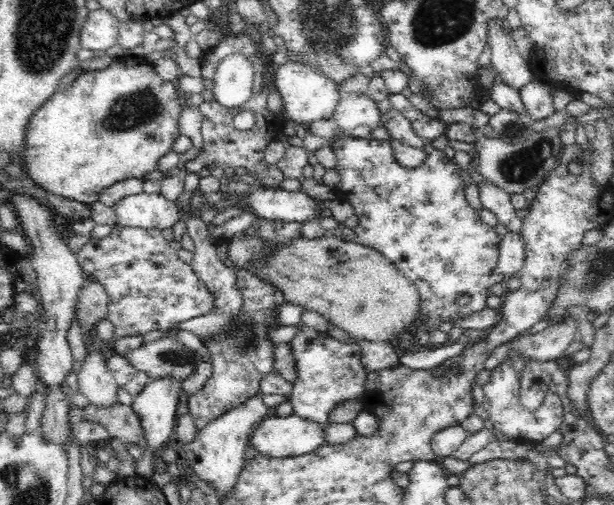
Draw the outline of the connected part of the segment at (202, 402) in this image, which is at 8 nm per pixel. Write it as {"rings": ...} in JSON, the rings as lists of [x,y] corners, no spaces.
{"rings":[[[223,238],[218,243],[217,256],[222,263],[234,270],[238,290],[242,293],[242,311],[239,313],[239,322],[231,325],[231,330],[224,335],[217,335],[212,339],[204,339],[202,343],[211,354],[212,376],[206,384],[189,396],[190,417],[198,432],[210,421],[222,414],[226,414],[238,404],[244,404],[246,400],[260,393],[260,380],[268,372],[273,370],[274,345],[270,342],[269,332],[271,328],[278,326],[276,317],[277,308],[285,300],[283,292],[280,292],[273,284],[258,278],[252,269],[240,269],[228,259],[228,240]]]}

